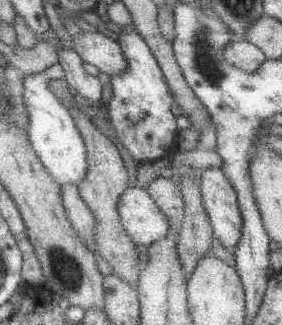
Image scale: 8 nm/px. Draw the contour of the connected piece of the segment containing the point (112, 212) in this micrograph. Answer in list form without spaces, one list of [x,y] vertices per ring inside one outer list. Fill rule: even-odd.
[[[75,105],[69,106],[71,116],[83,137],[86,146],[86,166],[85,176],[76,184],[81,200],[89,206],[93,212],[96,226],[96,243],[99,256],[109,262],[113,273],[120,276],[123,280],[132,284],[136,290],[136,280],[142,270],[143,264],[138,261],[137,243],[133,242],[126,230],[122,227],[119,210],[119,197],[124,190],[129,188],[129,172],[125,167],[125,160],[121,157],[117,145],[97,129],[97,125],[91,121],[92,118],[82,112]]]

